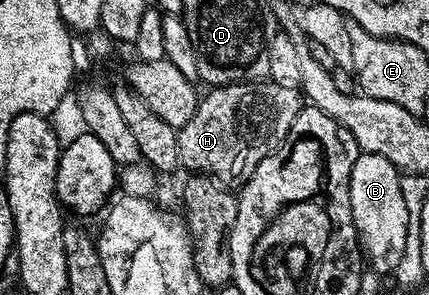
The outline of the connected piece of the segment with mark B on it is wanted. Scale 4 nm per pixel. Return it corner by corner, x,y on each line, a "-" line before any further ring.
358,154
351,169
349,196
357,242
361,244
364,262
382,277
388,276
388,271
396,272
399,257
403,257
403,245
407,245
409,214
403,202
401,176
399,168
382,155

